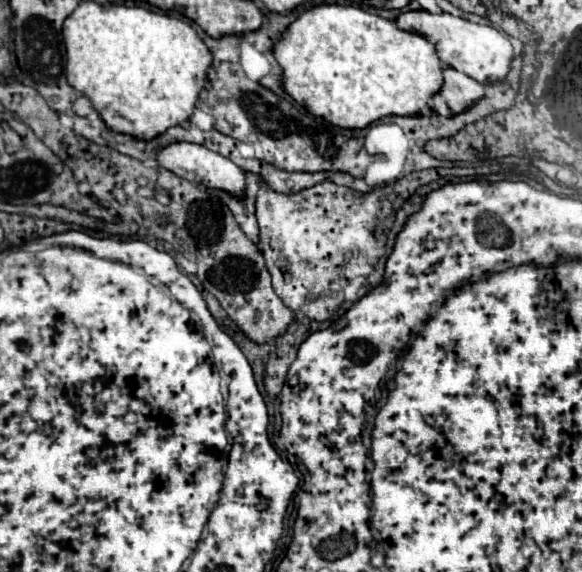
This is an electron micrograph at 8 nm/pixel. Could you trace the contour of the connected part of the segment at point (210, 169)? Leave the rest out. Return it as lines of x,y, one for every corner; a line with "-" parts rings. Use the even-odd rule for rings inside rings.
174,142
168,144
160,154
158,154
158,164
168,168
170,172
174,172
176,176
200,184
204,188
218,188
224,190
228,194
232,194
234,198
244,198
244,190
246,190
246,178
244,178
244,170
240,166
236,166
232,160
204,148
192,142

